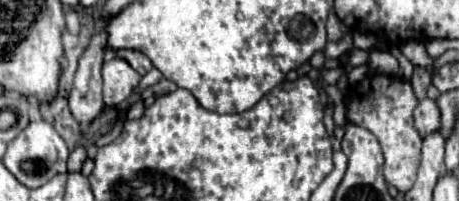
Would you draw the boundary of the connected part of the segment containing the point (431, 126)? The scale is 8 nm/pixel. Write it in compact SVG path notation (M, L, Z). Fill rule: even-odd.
M433 99L419 101L419 105L417 105L415 113L413 113L413 119L415 119L415 127L417 127L421 137L425 137L427 133L437 131L441 127L441 123L439 123L439 109L437 109Z

